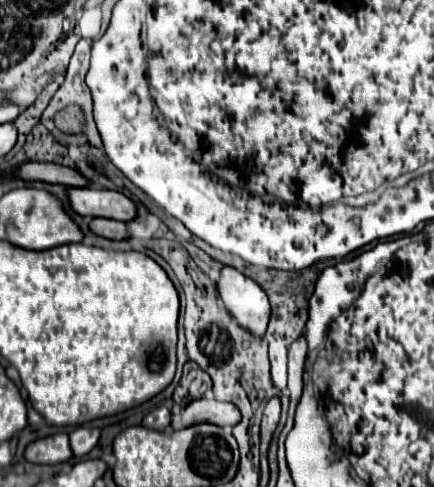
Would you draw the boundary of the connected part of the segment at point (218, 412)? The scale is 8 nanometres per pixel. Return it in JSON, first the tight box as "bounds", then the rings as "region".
{"bounds":[171,397,241,429],"region":[[[201,397],[197,401],[191,401],[191,405],[187,405],[181,415],[177,415],[171,423],[173,429],[183,429],[183,427],[191,427],[195,423],[215,423],[219,427],[225,425],[235,425],[239,423],[241,413],[233,403],[223,403],[217,401],[215,397]]]}

